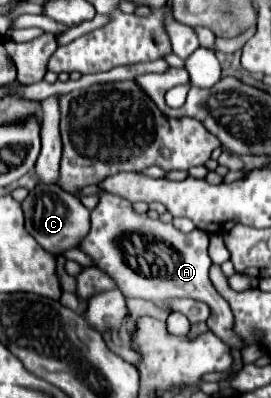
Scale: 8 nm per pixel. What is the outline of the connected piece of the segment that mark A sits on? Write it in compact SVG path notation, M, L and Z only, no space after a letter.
M98 190L98 196L100 202L92 210L90 236L80 244L80 250L92 256L96 266L108 272L130 298L144 298L158 306L164 306L164 300L168 298L192 298L206 302L212 310L208 328L230 348L246 348L246 342L234 332L234 316L228 302L216 292L208 278L208 268L212 266L208 256L208 234L202 230L182 234L172 224L152 220L146 214L136 214L132 204L120 196L104 190Z

